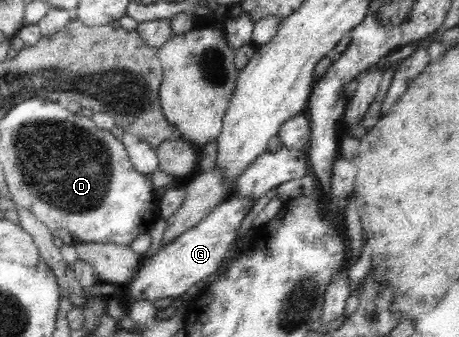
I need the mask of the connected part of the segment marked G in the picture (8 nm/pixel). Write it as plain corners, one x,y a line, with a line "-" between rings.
234,196
220,202
197,226
178,236
175,241
162,245
156,254
144,259
138,274
127,283
128,294
136,301
144,299
152,303
161,299
180,300
192,286
220,268
254,204
255,201

